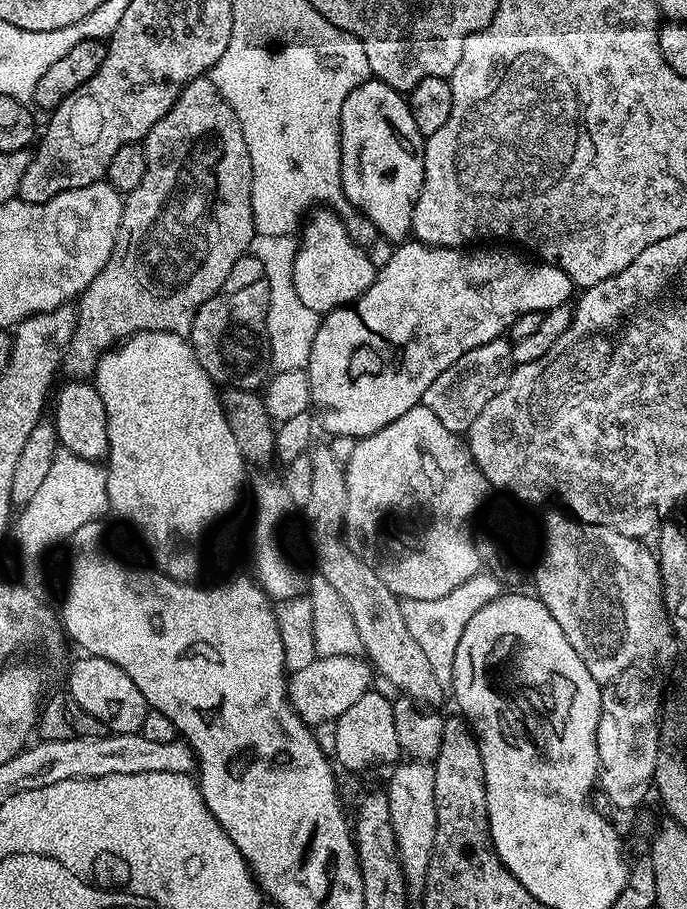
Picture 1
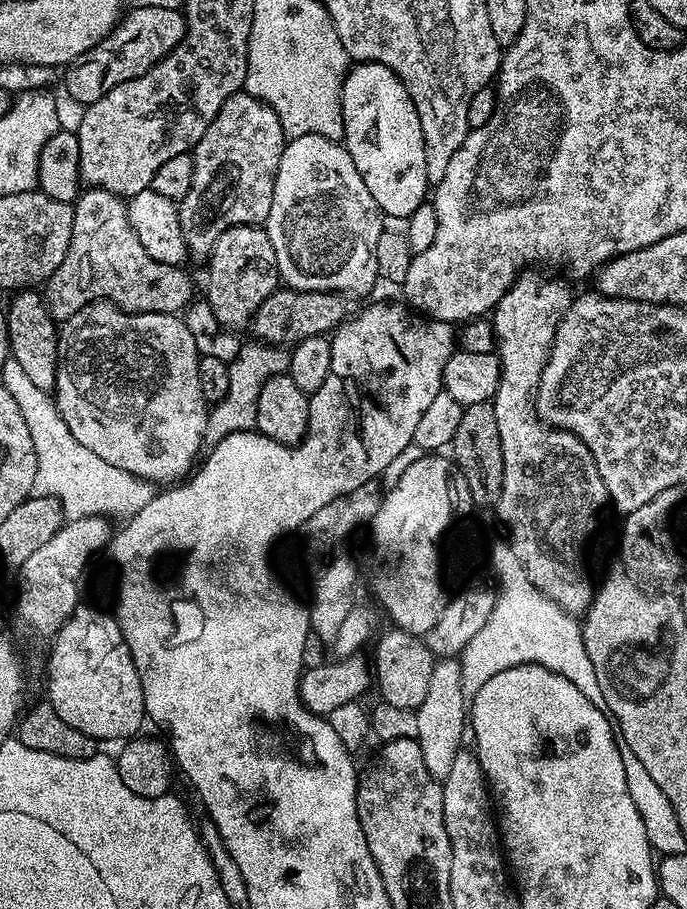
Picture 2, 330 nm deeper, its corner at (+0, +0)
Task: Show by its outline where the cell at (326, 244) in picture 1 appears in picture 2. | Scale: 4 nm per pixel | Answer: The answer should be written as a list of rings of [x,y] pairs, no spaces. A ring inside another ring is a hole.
[[[302,134],[293,136],[285,143],[282,158],[278,162],[278,174],[274,178],[274,202],[270,202],[270,214],[266,221],[270,246],[274,246],[274,258],[278,266],[281,281],[289,288],[299,292],[338,292],[353,294],[352,292],[368,292],[378,284],[378,238],[385,231],[386,224],[378,202],[374,202],[374,194],[366,190],[366,182],[362,182],[362,174],[358,174],[358,166],[354,166],[354,158],[344,149],[343,143],[326,138],[322,134]]]

